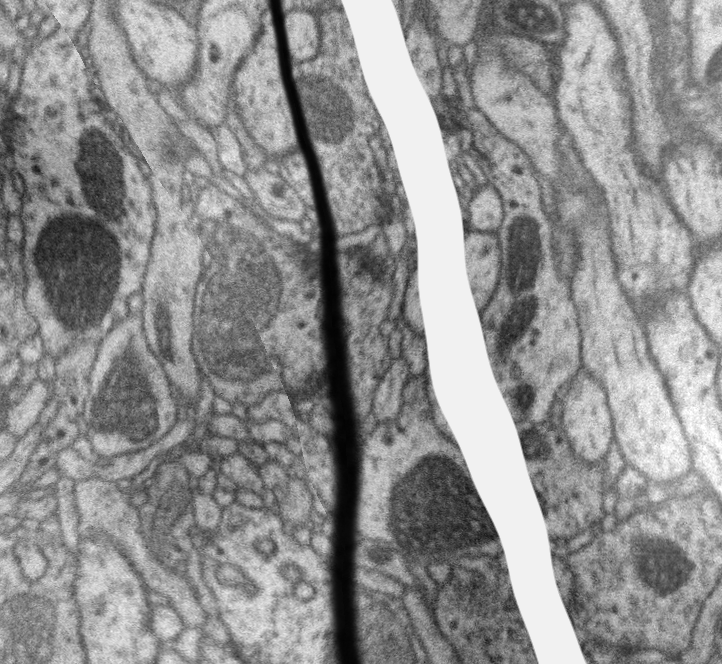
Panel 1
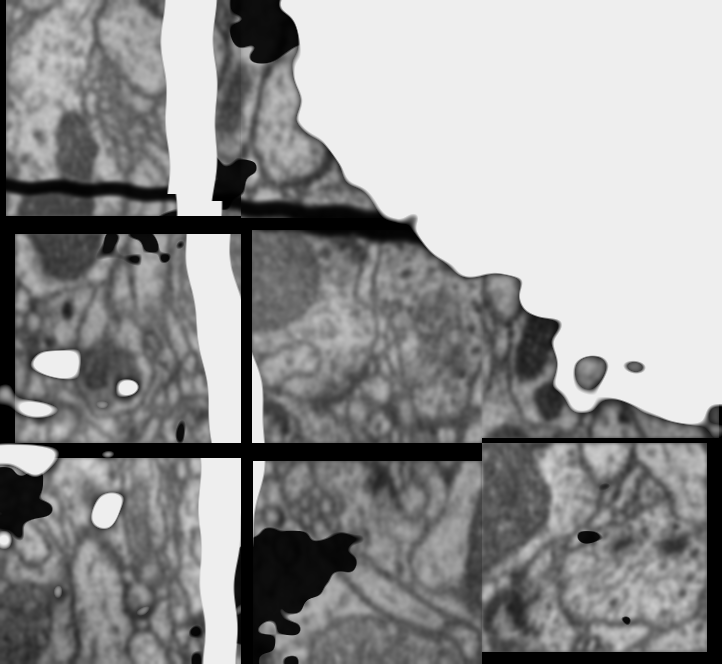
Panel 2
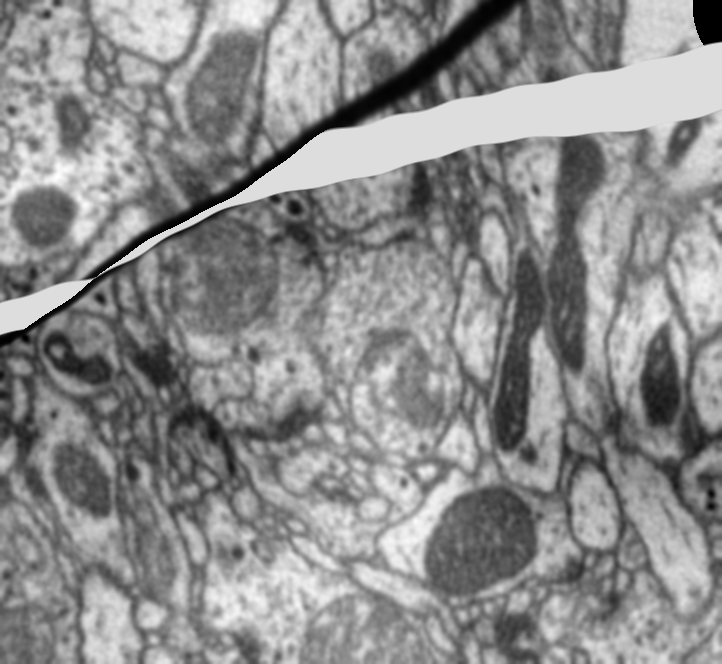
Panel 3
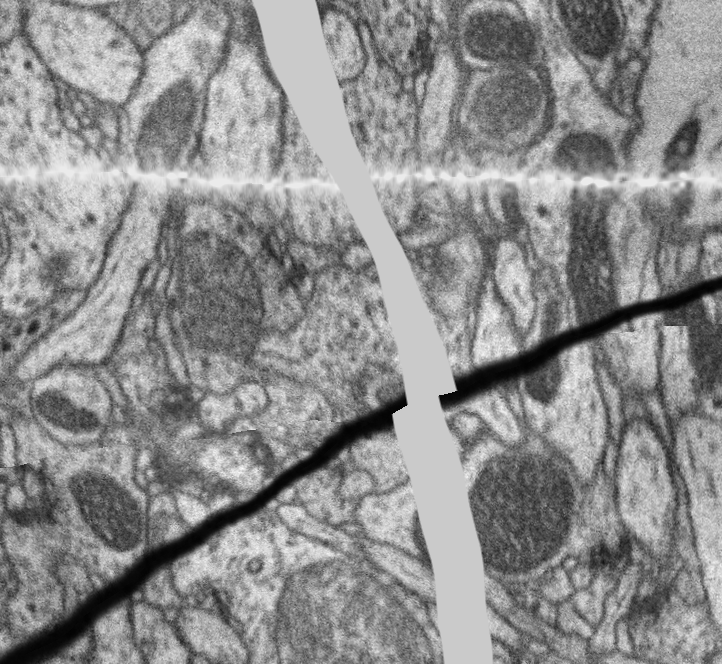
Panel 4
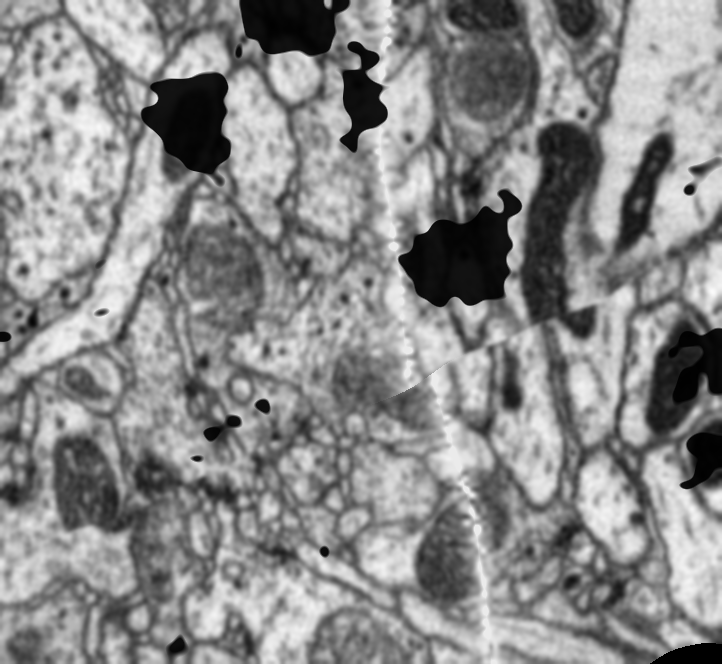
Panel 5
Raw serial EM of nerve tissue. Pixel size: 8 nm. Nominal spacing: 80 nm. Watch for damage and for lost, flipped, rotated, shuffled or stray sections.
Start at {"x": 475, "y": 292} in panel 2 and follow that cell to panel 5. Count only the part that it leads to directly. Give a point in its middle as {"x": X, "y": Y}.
{"x": 339, "y": 345}

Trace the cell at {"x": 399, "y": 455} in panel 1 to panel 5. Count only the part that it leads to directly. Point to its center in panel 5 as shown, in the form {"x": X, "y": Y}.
{"x": 463, "y": 556}

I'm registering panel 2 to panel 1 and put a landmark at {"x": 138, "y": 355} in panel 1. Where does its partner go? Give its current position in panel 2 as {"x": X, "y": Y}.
{"x": 122, "y": 312}

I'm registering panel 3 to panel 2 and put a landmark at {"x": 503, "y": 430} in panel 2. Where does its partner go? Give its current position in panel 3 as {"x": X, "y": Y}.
{"x": 491, "y": 480}

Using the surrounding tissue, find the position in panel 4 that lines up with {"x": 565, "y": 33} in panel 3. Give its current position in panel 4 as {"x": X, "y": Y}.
{"x": 595, "y": 100}

